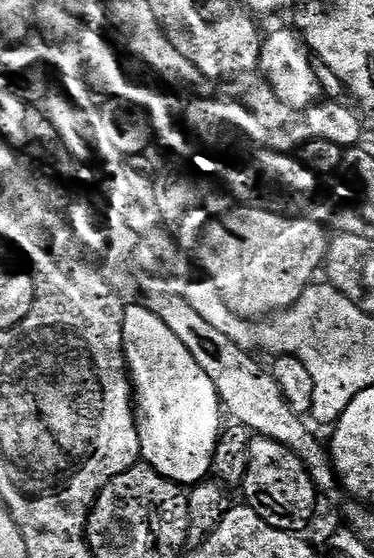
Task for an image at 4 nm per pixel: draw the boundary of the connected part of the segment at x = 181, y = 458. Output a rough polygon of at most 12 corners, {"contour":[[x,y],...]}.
{"contour":[[143,302],[122,337],[141,460],[175,483],[213,474],[214,381]]}

